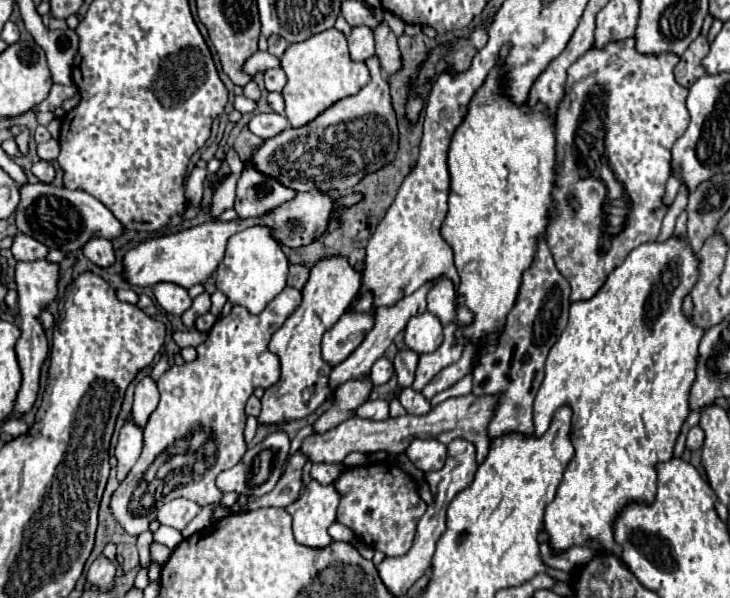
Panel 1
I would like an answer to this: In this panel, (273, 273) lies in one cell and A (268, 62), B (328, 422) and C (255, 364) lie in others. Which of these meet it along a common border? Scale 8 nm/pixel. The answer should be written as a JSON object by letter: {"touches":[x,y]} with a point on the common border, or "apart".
{"A":"apart","B":"apart","C":{"touches":[263,309]}}

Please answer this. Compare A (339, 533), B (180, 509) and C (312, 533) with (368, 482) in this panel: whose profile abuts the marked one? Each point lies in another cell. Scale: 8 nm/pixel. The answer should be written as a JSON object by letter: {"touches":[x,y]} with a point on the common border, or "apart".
{"A":{"touches":[346,526]},"B":"apart","C":{"touches":[338,500]}}

